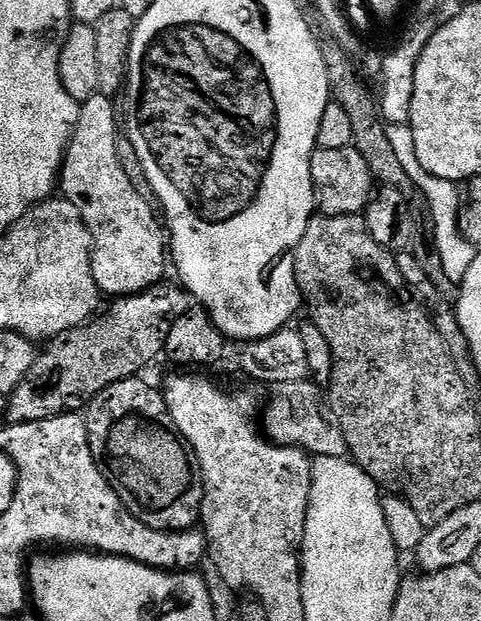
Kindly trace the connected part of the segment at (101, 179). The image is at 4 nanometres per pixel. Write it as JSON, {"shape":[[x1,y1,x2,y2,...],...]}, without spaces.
{"shape":[[98,93,80,105,79,119,74,132,71,133,71,143,67,145,67,152,63,155,61,194,75,205,77,212,81,212,83,222,91,233,93,280,100,291,104,295,126,296,142,294,144,290,150,290,164,281,163,273,166,272,167,266,169,270,169,246,165,241,165,230,160,219,149,210,145,201,137,196,136,189,121,168,117,158,119,134,115,129,115,106,111,102,114,101,108,95]]}

